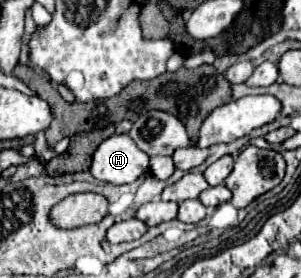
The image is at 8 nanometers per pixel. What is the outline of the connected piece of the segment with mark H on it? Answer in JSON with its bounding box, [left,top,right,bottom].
[90,135,150,185]

